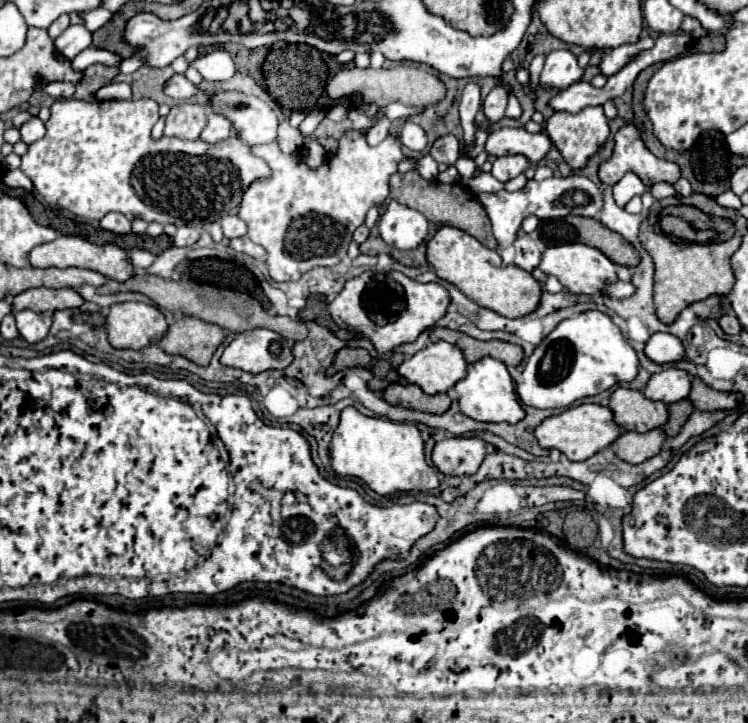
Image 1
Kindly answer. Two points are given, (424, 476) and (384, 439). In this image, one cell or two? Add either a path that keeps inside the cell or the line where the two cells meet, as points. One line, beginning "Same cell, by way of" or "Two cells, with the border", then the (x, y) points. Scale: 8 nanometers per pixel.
Same cell, by way of (425, 470), (391, 461)

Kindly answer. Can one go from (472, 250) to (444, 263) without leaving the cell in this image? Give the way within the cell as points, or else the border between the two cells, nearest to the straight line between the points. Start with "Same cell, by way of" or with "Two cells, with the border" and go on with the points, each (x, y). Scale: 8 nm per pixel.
Same cell, by way of (458, 254)

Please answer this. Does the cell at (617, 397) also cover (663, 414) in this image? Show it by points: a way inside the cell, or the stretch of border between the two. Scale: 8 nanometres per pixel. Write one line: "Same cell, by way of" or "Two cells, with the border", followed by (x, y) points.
Same cell, by way of (651, 411)

